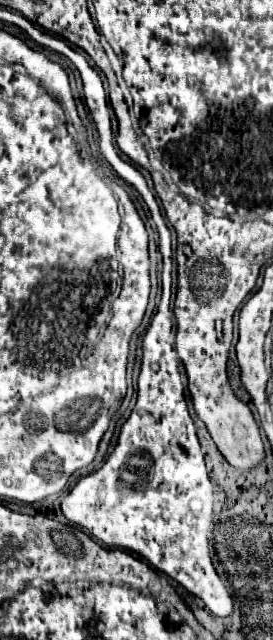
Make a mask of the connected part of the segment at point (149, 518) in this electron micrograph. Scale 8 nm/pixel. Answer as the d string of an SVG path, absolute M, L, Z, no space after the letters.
M30 20L24 22L24 32L28 32L32 40L38 38L40 46L70 58L72 64L80 70L86 106L90 108L100 134L100 152L112 164L116 174L122 180L130 182L142 194L158 228L158 250L162 252L162 300L144 334L142 370L138 376L138 402L130 418L124 422L118 436L118 444L108 456L106 464L94 474L80 478L80 482L62 500L62 512L72 524L86 528L98 542L142 556L148 564L168 574L194 596L202 598L202 602L210 608L212 614L224 618L232 614L234 606L232 596L228 594L224 582L212 566L208 550L214 488L208 478L196 428L188 412L188 404L184 398L184 374L180 372L180 360L174 348L174 314L170 310L171 232L160 214L160 206L154 194L150 192L144 176L130 162L122 160L114 146L110 108L106 102L102 78L88 64L88 60L80 56L74 48L70 48L64 40L46 34L34 26L36 24L30 24Z

